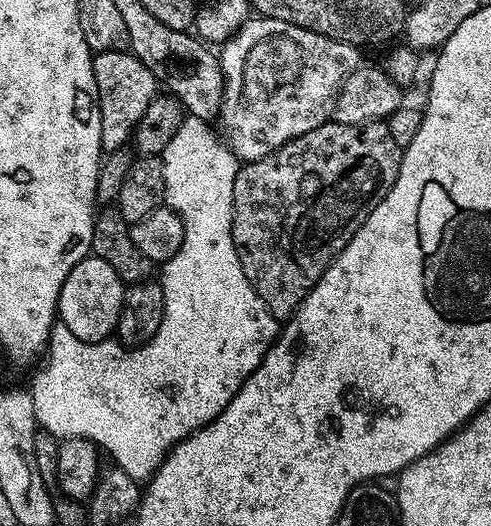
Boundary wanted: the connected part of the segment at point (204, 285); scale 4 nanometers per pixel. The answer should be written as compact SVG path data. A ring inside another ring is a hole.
M187 114L183 118L182 124L176 129L172 141L168 141L168 145L160 156L164 169L164 203L180 217L184 229L184 241L178 252L161 268L160 282L164 289L164 321L160 321L160 329L156 333L156 337L152 337L152 341L139 347L126 347L114 337L101 339L98 343L89 343L76 338L72 329L68 329L68 325L64 325L61 321L55 322L50 340L46 342L44 358L41 360L42 368L39 369L38 376L28 384L34 406L34 416L38 418L38 426L41 430L52 433L60 441L73 438L90 440L105 454L107 451L114 458L111 460L120 469L124 469L124 473L128 473L128 477L139 481L149 480L150 476L158 470L159 465L165 461L166 456L170 454L170 450L181 439L186 439L194 431L199 431L204 425L211 423L225 409L228 401L232 401L232 397L236 397L236 393L242 388L244 381L248 381L251 373L260 366L268 349L278 338L280 330L279 319L268 310L262 298L252 289L252 285L240 265L236 245L232 241L232 185L236 181L240 160L216 133L214 136L210 128L212 127L209 122Z

